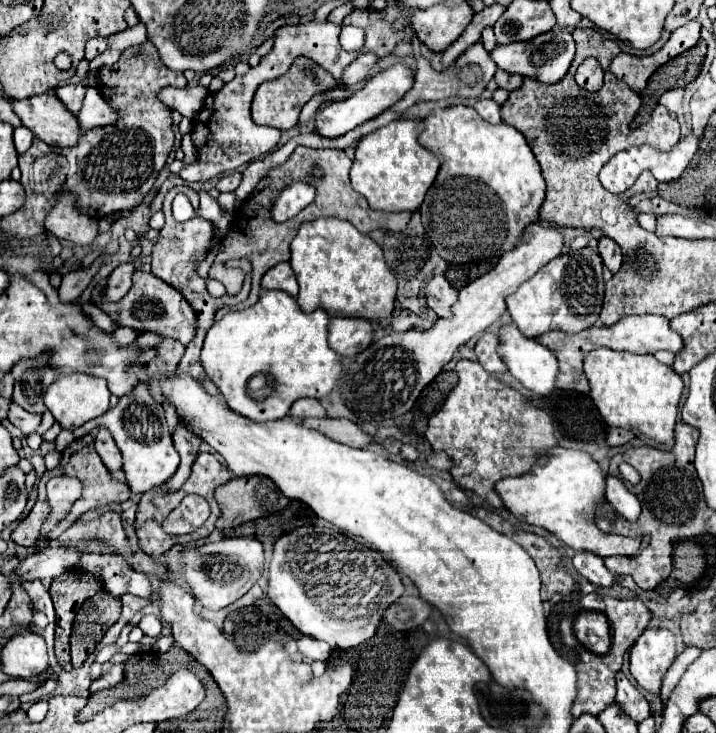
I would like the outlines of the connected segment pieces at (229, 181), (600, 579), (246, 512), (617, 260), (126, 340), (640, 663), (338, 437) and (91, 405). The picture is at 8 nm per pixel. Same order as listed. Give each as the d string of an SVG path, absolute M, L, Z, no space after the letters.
M234 171L234 173L230 173L230 175L224 175L224 177L218 181L216 189L218 189L218 191L236 191L236 187L240 185L240 181L242 181L242 173L240 173L240 171Z
M576 551L576 553L572 555L572 563L574 563L574 569L576 569L584 579L588 579L590 583L608 587L608 585L612 585L612 583L618 581L618 575L610 573L610 571L604 567L602 557L596 557L596 553L580 553L580 551Z
M260 475L234 477L226 485L220 485L216 489L214 497L216 497L216 501L220 505L220 511L222 511L222 515L216 521L216 527L218 529L236 527L236 525L242 525L242 523L248 523L248 521L254 521L254 519L272 515L272 513L284 509L290 503L290 499L284 497L284 493L280 493L280 489L276 487L276 483L272 479L260 477Z
M602 237L602 239L598 241L598 253L600 253L604 265L606 265L612 273L618 273L618 271L620 271L622 266L622 253L620 253L620 247L618 247L612 239Z
M118 327L114 333L112 333L112 339L118 343L118 345L124 347L124 345L130 345L139 336L135 330L129 327Z
M646 629L630 649L630 673L640 687L660 695L664 675L676 657L676 637L672 631Z
M304 419L302 425L350 447L366 447L372 441L362 429L356 427L356 423L350 423L348 419Z
M70 373L70 375L60 375L46 391L44 403L46 407L52 411L54 419L64 427L64 429L76 429L80 425L84 425L90 419L100 417L102 413L108 411L108 399L110 399L110 391L107 382L100 377L92 377L88 373Z

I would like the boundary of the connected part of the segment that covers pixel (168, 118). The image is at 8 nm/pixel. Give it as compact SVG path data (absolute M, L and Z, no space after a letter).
M152 41L124 49L114 65L100 67L98 77L98 89L102 91L102 97L114 111L118 111L118 123L94 127L82 133L76 147L68 149L34 141L30 151L18 159L18 163L32 163L32 159L52 151L64 155L70 163L68 179L72 181L64 183L66 189L56 193L54 203L62 193L74 193L76 205L92 219L102 219L124 209L134 209L148 195L174 145L172 109L158 99L158 91L174 83L188 83L182 73L174 73L162 63Z

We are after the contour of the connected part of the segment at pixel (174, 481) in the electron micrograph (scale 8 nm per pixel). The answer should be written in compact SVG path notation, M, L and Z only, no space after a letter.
M178 419L178 425L174 429L174 447L180 453L180 467L178 471L172 475L172 479L168 479L166 489L168 491L176 491L180 489L180 485L188 479L190 475L190 467L198 455L198 447L200 447L200 437L196 437L196 433L192 433L188 429L188 425L184 425L184 421Z

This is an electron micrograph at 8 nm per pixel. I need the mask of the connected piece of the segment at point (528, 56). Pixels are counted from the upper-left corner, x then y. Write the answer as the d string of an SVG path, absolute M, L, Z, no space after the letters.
M556 25L552 31L546 31L544 35L538 35L530 41L496 45L494 51L490 51L490 57L502 71L516 73L522 77L532 77L542 83L558 83L566 75L574 59L574 39L572 39L570 29L562 29Z

